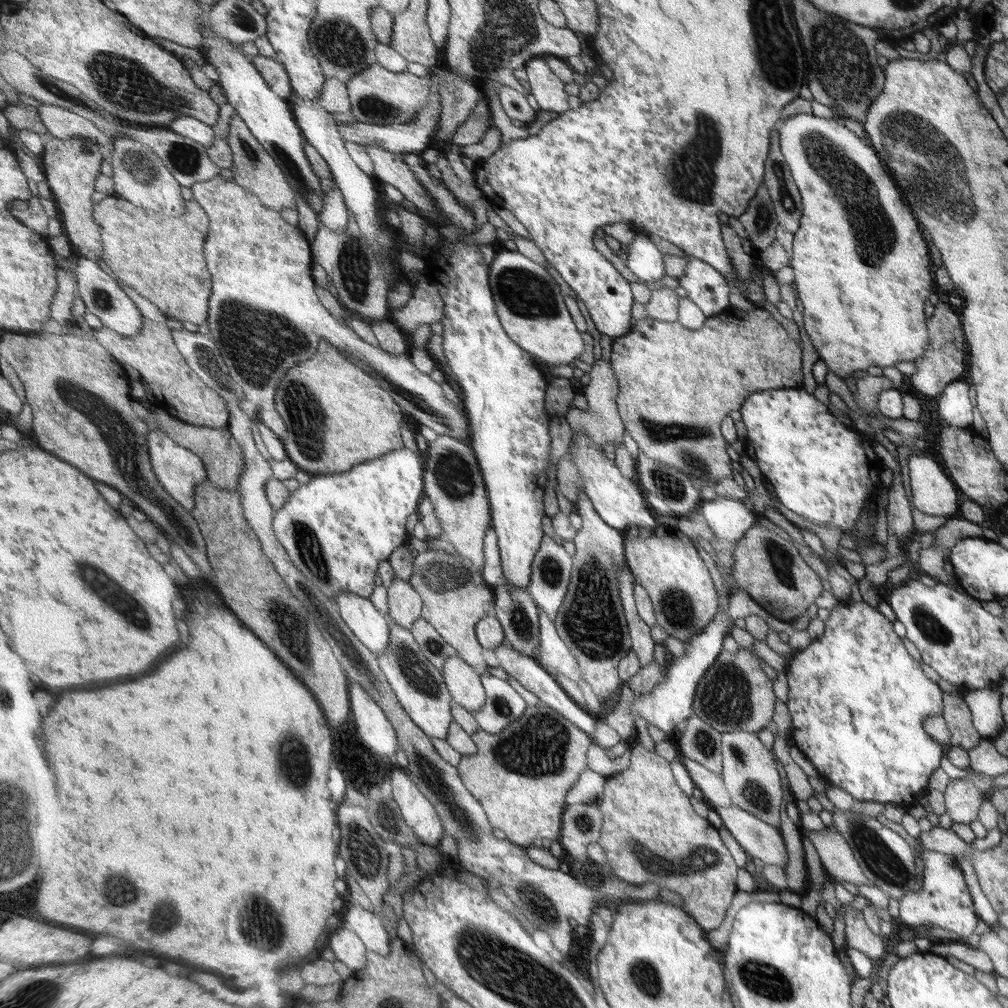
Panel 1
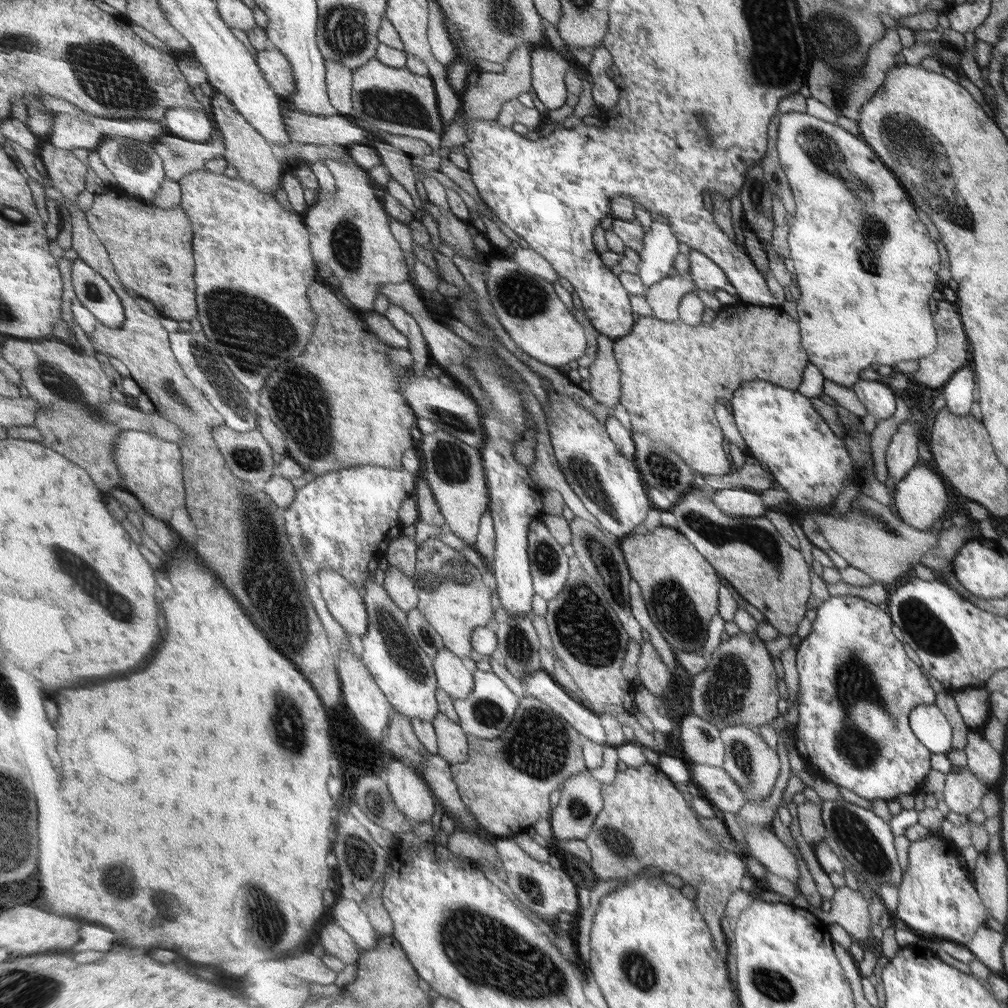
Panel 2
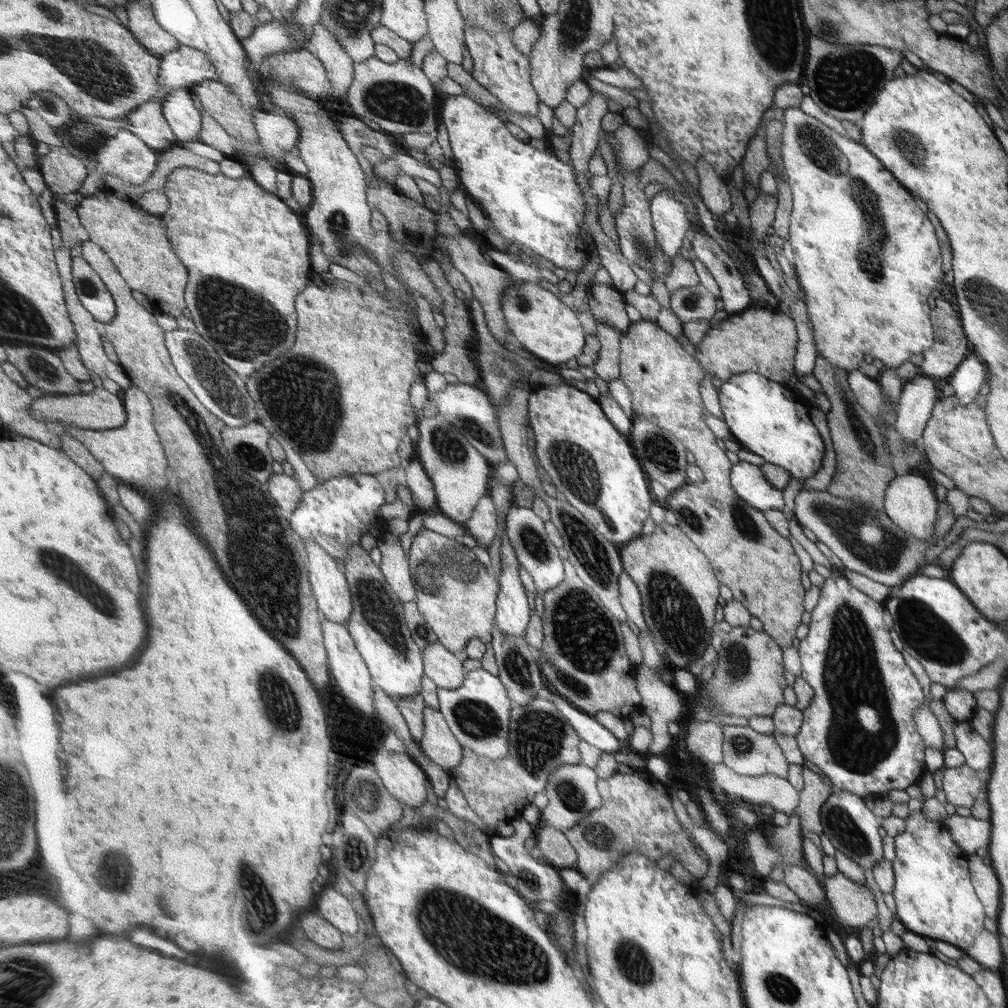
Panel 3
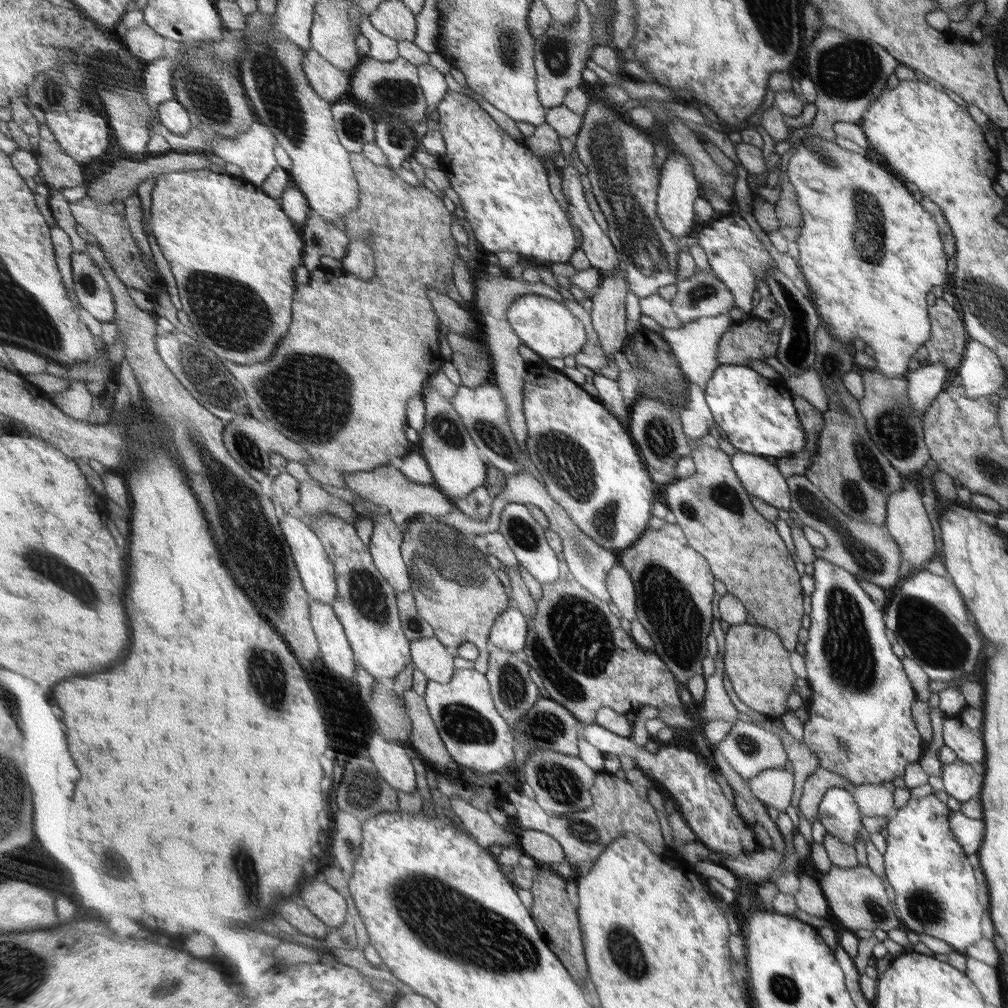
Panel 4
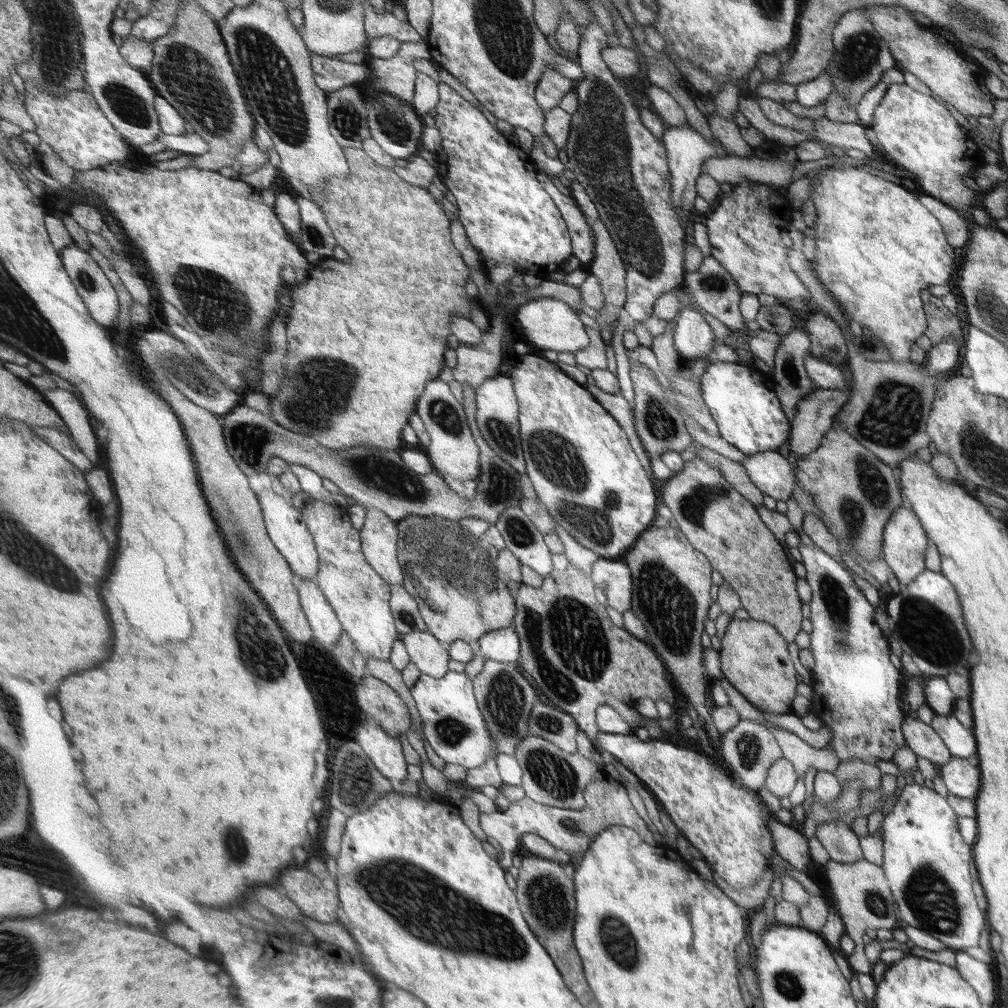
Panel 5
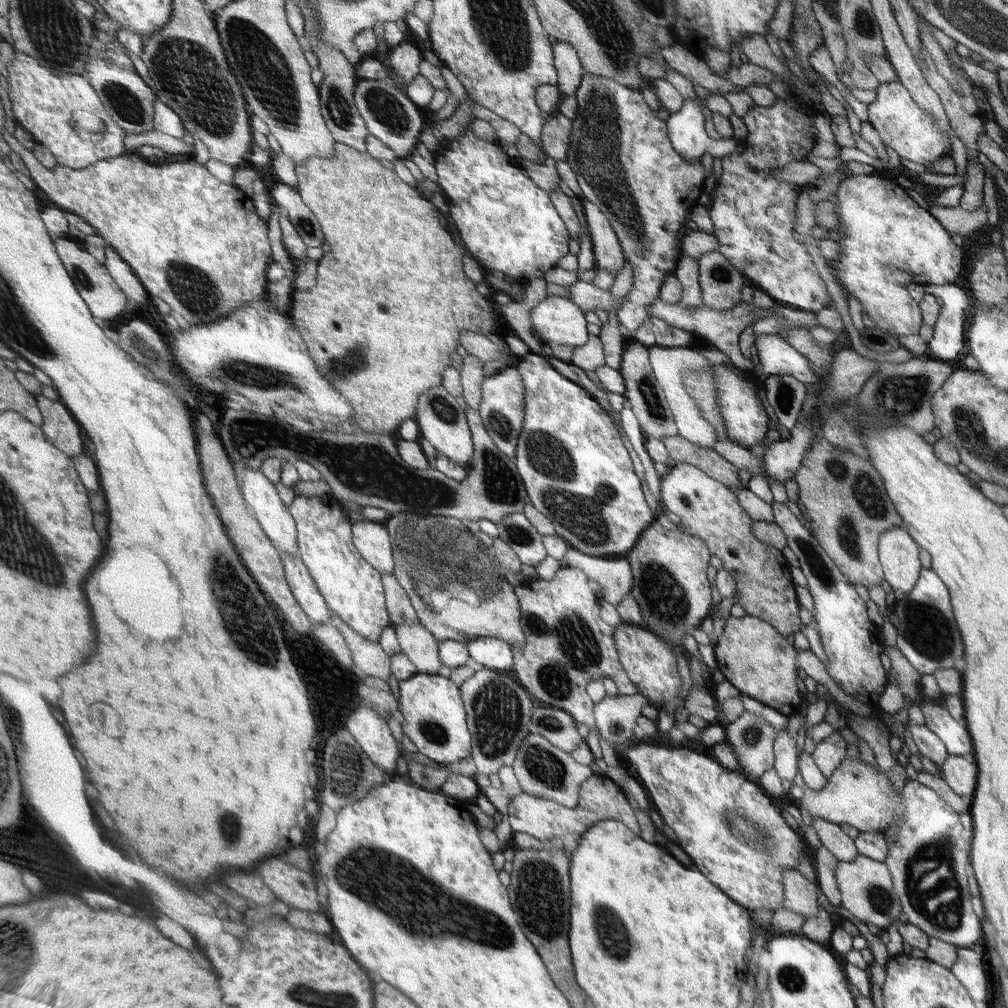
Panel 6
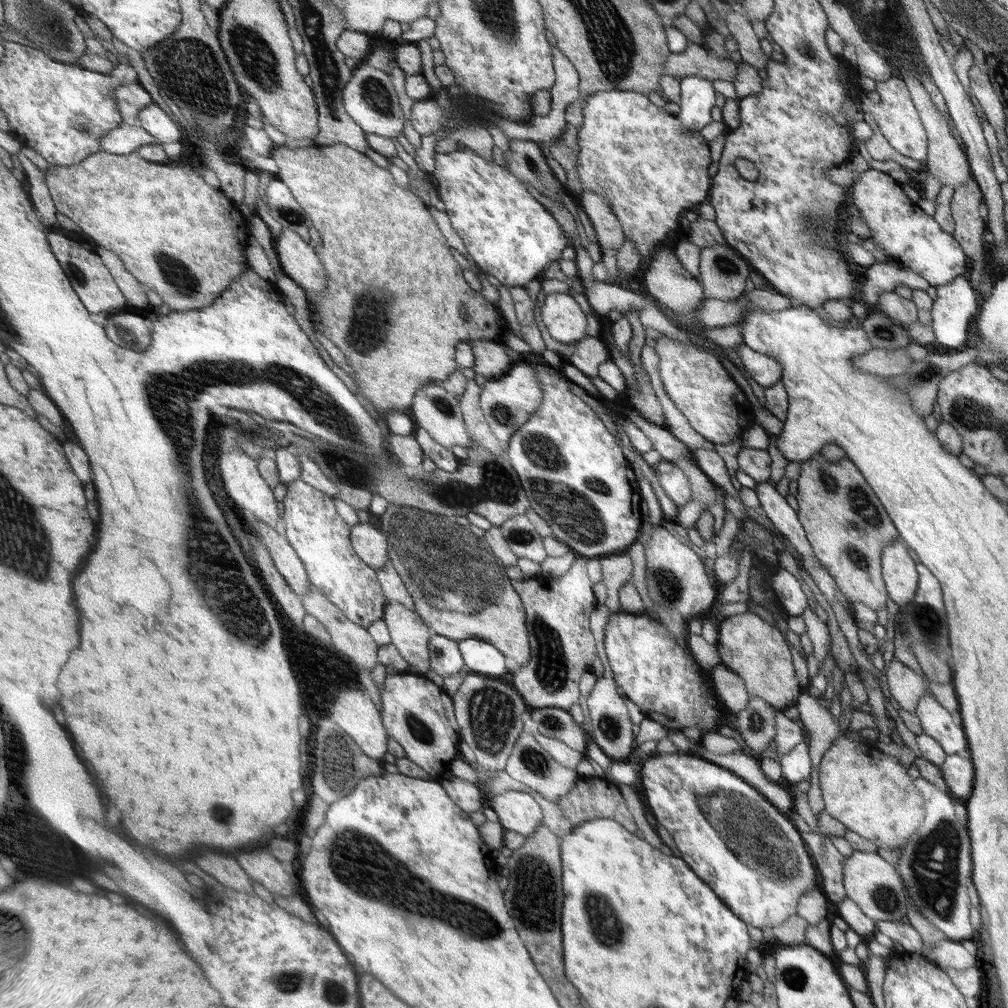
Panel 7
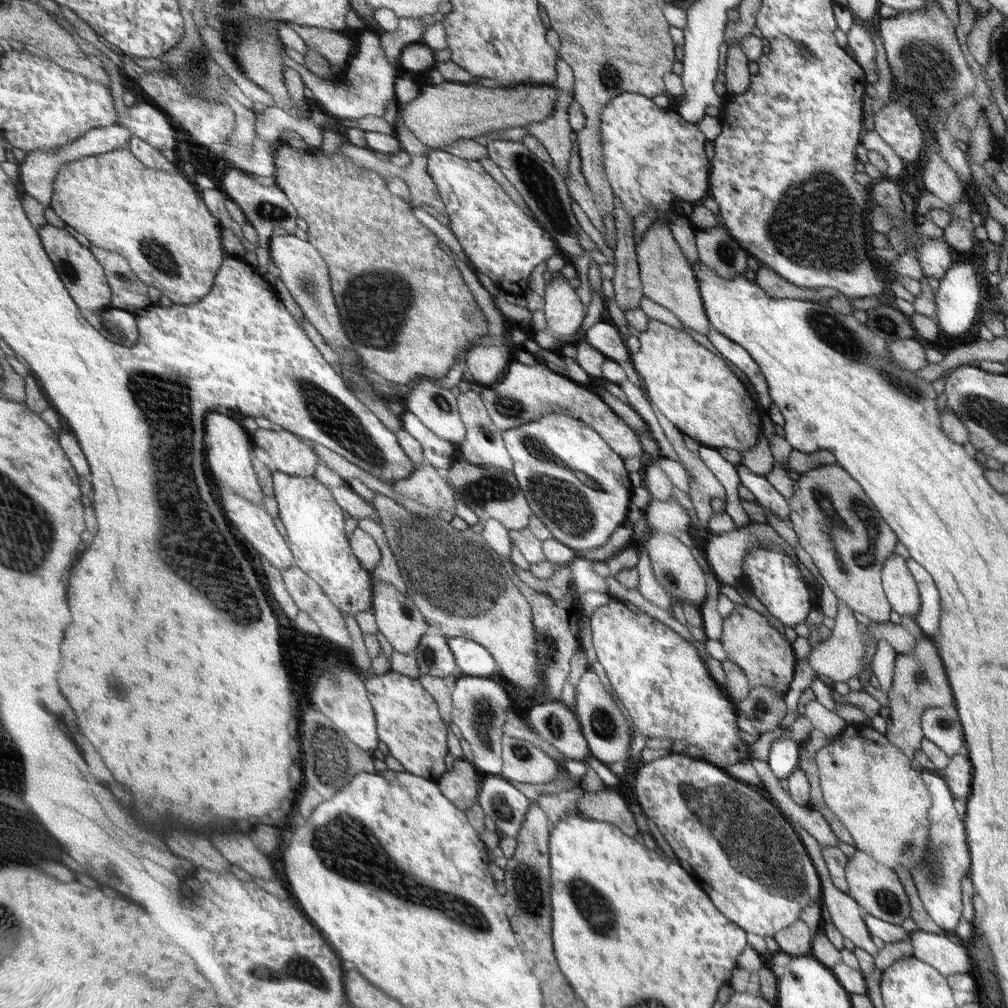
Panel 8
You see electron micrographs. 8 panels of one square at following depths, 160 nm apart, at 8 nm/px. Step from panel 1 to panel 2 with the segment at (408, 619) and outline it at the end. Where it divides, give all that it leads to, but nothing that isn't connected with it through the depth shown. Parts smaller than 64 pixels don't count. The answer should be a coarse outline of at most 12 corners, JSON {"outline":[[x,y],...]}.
{"outline":[[389,566],[383,585],[409,612],[420,599],[413,577]]}

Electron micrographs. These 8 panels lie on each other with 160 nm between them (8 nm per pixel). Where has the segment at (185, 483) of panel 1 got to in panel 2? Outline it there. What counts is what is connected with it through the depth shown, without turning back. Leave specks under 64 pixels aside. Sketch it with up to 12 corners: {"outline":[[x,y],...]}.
{"outline":[[124,430],[115,463],[151,516],[186,508],[180,445]]}

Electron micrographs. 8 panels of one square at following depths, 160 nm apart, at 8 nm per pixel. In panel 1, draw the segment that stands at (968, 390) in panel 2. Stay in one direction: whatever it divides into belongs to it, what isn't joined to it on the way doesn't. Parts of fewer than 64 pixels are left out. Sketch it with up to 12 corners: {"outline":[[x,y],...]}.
{"outline":[[957,380],[937,396],[939,421],[971,424],[967,384]]}

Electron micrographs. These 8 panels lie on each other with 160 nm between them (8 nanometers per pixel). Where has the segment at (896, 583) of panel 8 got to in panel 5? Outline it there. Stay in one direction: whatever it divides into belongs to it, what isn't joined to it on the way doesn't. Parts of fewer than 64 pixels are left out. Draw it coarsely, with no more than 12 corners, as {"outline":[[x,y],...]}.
{"outline":[[901,506],[882,534],[882,559],[899,585],[924,568],[929,542]]}

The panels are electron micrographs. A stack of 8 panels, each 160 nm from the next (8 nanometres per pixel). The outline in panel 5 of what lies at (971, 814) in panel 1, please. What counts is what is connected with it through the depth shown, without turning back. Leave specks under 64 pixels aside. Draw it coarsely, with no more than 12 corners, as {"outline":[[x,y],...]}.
{"outline":[[951,757],[937,767],[949,793],[973,799],[980,771]]}

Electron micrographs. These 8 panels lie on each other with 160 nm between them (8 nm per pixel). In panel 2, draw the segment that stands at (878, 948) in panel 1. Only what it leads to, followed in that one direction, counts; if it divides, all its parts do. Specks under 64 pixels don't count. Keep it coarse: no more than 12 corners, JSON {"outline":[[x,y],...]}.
{"outline":[[835,888],[828,912],[806,908],[839,924],[862,949],[872,946],[868,904],[859,890]]}

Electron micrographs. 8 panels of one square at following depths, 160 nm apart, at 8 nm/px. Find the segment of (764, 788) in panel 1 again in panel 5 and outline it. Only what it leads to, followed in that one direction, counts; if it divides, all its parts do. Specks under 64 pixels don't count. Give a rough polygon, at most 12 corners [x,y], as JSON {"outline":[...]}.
{"outline":[[743,720],[723,735],[725,768],[758,791],[781,758],[765,725]]}

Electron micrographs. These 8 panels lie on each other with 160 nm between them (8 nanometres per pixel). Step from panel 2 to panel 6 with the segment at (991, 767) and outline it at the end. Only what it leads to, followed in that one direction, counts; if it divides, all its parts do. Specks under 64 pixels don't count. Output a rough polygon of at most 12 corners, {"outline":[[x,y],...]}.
{"outline":[[923,701],[924,725],[941,739],[949,755],[971,752],[963,724],[943,706]]}

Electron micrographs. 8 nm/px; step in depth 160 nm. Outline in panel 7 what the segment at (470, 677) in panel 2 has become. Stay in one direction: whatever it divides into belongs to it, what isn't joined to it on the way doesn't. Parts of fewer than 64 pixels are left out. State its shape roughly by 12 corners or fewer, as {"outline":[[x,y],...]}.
{"outline":[[387,603],[384,621],[401,656],[432,670],[433,629],[417,610]]}

